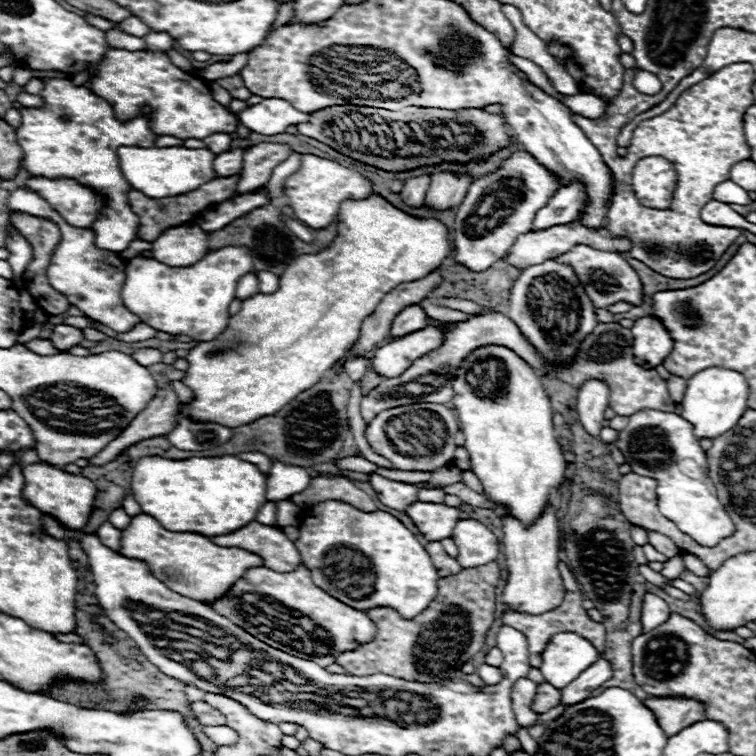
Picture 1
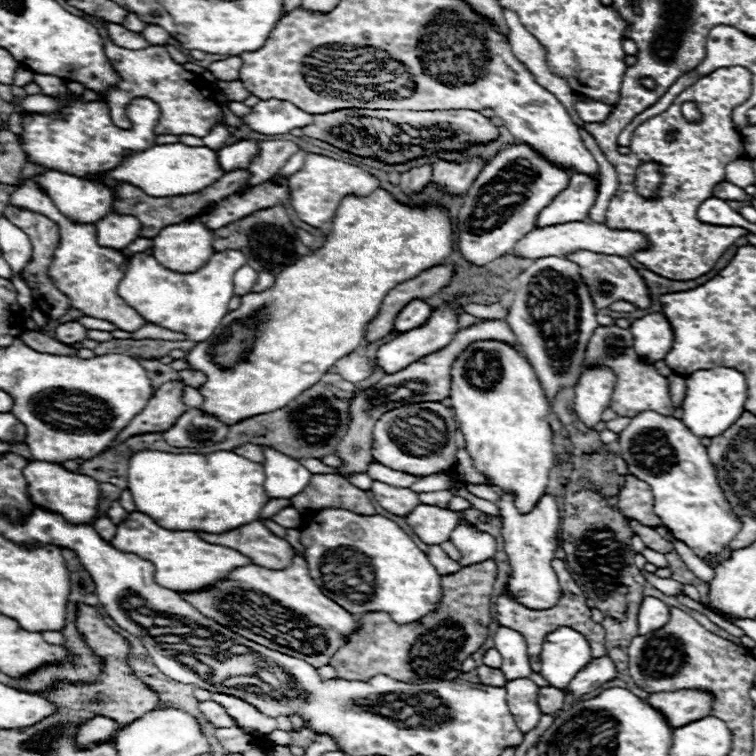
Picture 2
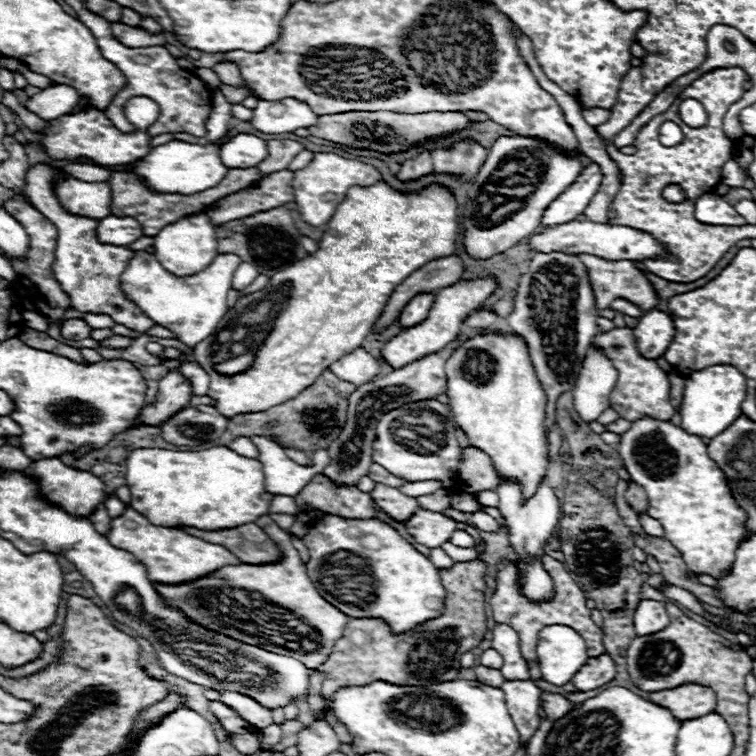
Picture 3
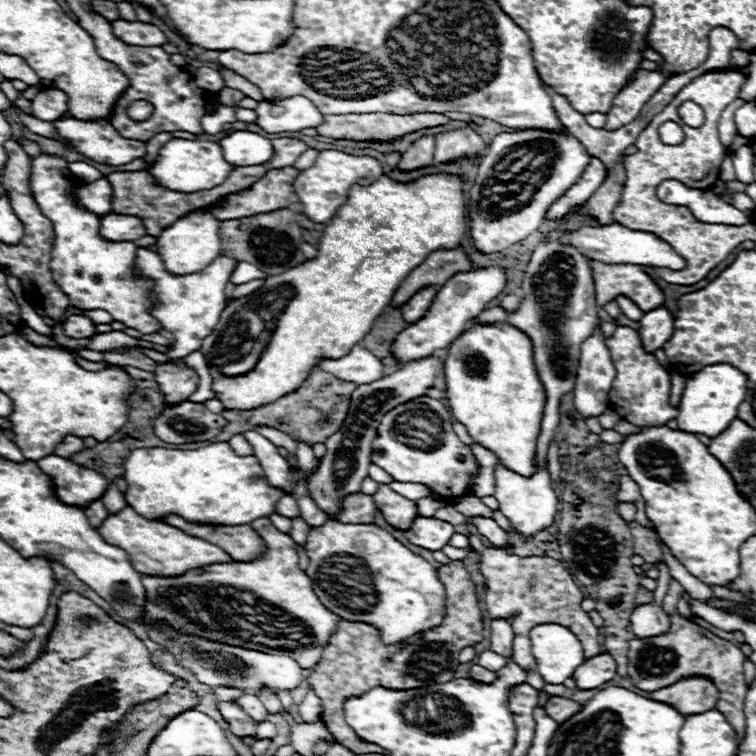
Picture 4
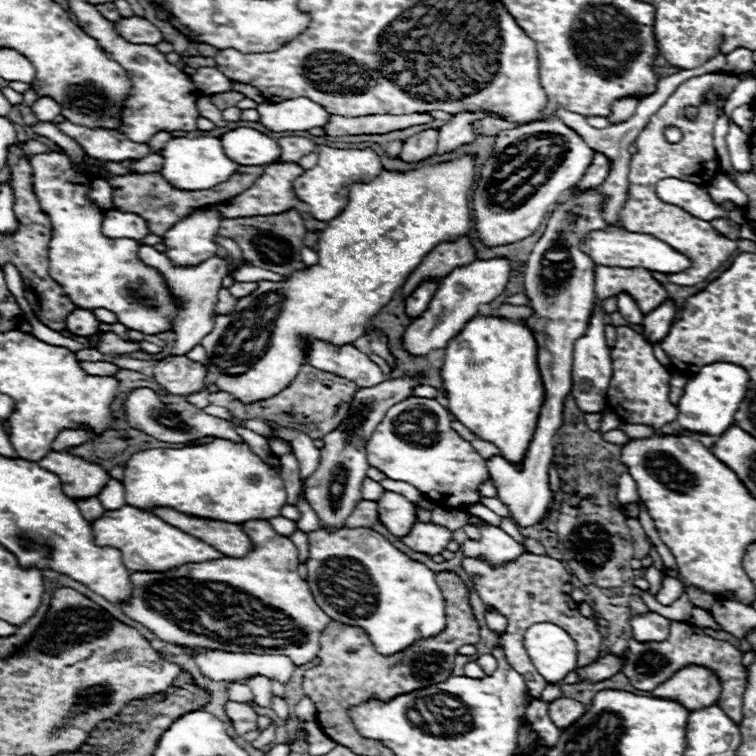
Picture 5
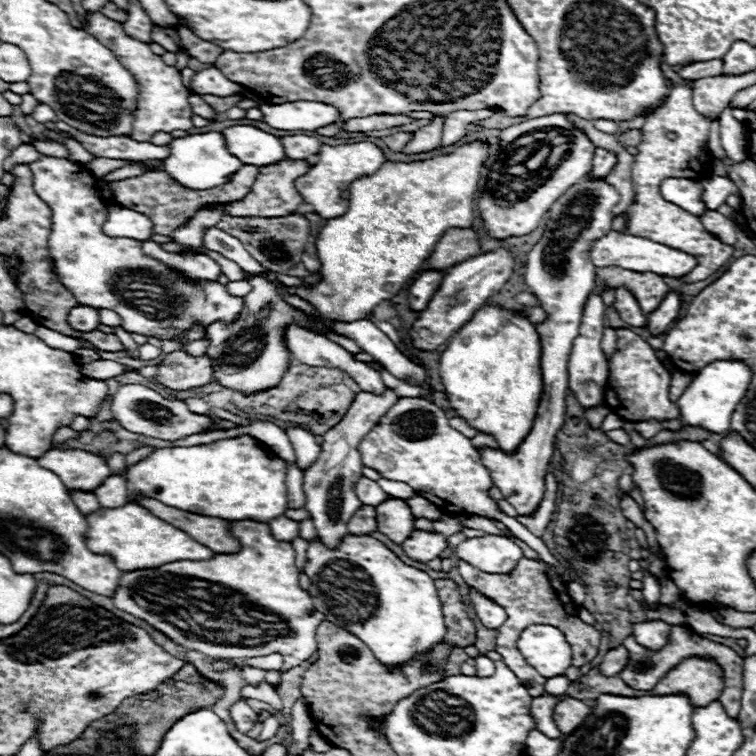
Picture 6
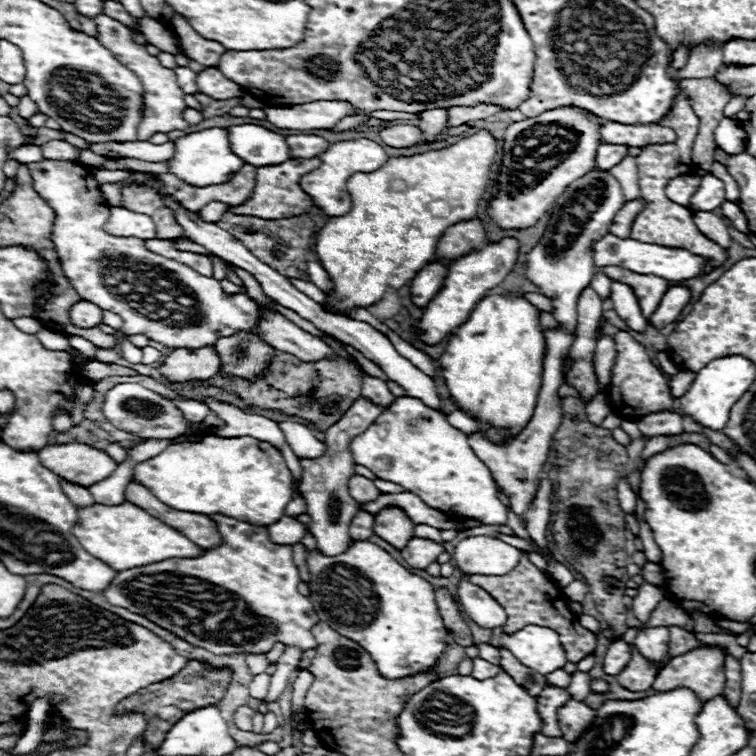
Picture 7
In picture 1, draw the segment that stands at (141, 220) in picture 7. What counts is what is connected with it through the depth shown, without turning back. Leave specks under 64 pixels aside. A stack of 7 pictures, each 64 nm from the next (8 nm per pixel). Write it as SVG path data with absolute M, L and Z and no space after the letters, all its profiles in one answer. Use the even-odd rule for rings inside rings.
M42 78L42 82L44 90L40 96L48 106L38 110L20 110L22 124L16 130L16 138L24 150L22 166L34 176L74 178L80 184L106 194L108 204L90 228L96 232L98 248L122 252L132 240L136 240L140 220L126 202L130 186L120 174L116 150L120 146L154 146L156 136L150 128L148 110L144 110L142 116L122 124L114 118L112 106L92 94L88 88L74 86L64 78Z

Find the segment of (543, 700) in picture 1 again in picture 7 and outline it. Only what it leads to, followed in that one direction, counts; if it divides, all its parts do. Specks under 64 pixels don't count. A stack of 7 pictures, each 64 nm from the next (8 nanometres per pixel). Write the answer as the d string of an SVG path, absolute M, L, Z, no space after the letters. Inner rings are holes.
M568 700L564 706L558 708L558 722L562 728L562 738L566 742L576 742L592 724L594 716L596 712L588 708L584 702Z

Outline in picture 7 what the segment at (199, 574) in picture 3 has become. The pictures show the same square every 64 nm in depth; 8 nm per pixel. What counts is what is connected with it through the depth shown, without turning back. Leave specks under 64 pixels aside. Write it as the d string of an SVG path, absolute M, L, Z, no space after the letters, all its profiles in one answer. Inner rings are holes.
M122 502L118 506L92 504L86 508L78 508L80 524L72 528L72 534L80 540L84 550L98 560L104 560L112 570L128 570L144 564L162 562L168 558L192 558L202 552L200 546L190 542L178 530L168 528L158 518L150 516L142 508Z

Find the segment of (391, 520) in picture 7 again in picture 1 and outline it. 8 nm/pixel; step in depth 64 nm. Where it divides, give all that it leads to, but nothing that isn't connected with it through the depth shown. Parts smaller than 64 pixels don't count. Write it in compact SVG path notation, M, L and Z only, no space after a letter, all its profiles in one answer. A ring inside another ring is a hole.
M378 474L370 476L370 484L378 492L378 500L384 506L394 508L398 512L406 512L408 504L414 504L418 500L418 488L414 484L392 482L392 480L386 480Z

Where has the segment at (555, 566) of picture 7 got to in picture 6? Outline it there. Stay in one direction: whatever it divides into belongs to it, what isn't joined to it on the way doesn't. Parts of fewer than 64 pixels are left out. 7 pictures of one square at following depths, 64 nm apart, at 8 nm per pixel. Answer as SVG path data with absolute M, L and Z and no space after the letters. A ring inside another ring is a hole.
M400 398L382 416L376 428L364 436L364 440L358 444L358 452L364 466L376 470L382 478L408 484L416 494L436 504L446 514L470 514L502 522L516 538L524 540L532 550L536 550L548 566L556 568L556 572L564 576L564 582L572 580L568 568L564 568L550 554L540 538L498 508L498 502L488 494L494 484L488 468L480 460L478 450L472 446L470 438L448 424L446 414L434 402L422 398Z

